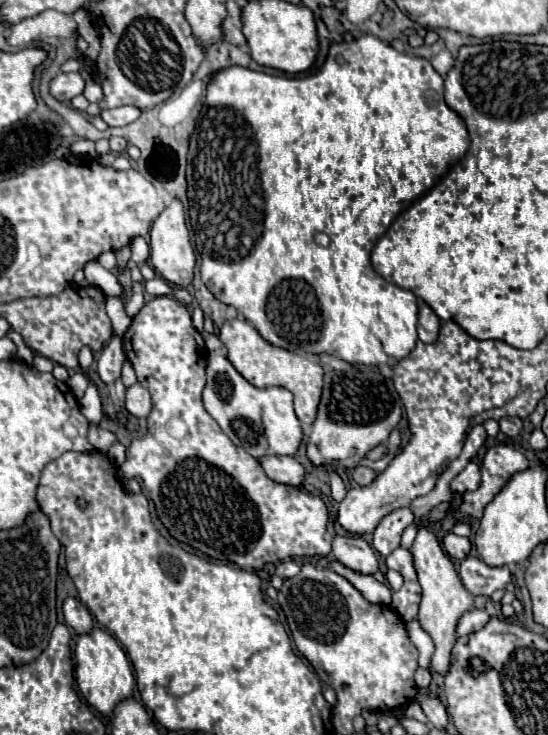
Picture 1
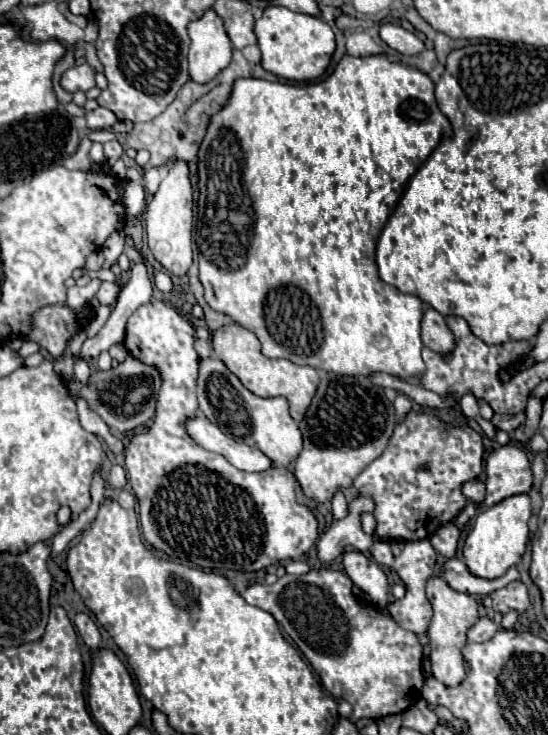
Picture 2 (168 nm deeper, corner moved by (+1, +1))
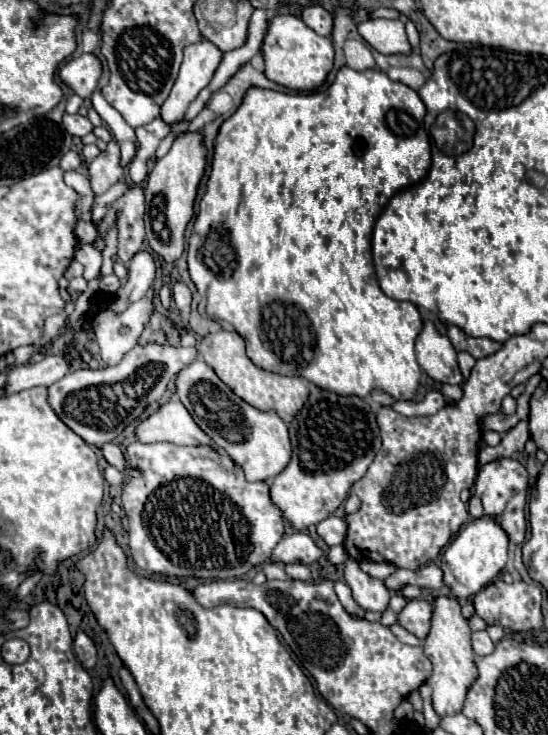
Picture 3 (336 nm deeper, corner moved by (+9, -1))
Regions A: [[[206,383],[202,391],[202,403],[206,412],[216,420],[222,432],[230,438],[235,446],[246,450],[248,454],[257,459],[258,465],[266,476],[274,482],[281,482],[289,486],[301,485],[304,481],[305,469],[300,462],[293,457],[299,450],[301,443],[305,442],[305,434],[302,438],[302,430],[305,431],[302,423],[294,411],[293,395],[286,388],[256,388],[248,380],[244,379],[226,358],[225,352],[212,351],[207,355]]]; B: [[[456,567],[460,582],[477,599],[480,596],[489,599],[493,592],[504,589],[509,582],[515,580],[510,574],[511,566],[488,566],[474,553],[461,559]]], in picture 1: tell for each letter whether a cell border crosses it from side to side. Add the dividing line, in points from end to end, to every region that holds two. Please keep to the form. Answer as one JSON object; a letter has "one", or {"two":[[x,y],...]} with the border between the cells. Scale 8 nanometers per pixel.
{"A":{"two":[[292,456],[268,454],[256,458]]},"B":"one"}

